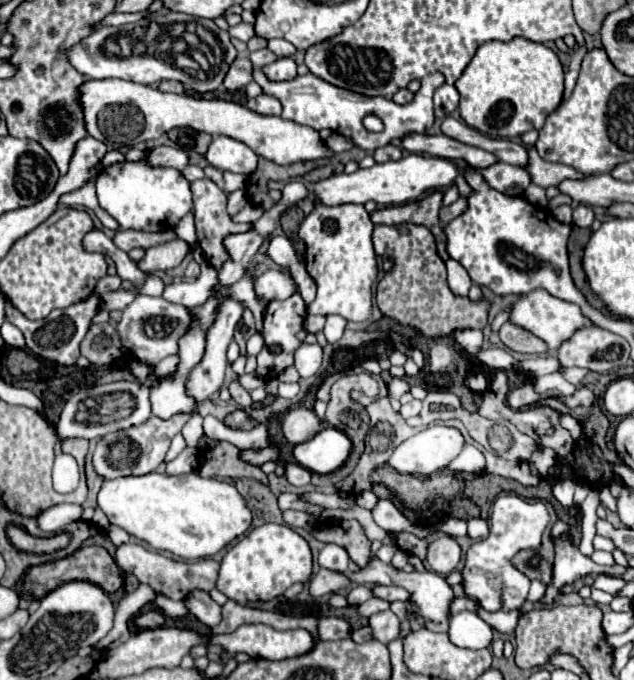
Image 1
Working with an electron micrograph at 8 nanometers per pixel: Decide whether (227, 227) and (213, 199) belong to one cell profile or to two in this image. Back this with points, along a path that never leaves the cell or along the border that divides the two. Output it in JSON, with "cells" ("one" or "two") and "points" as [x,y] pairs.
{"cells":"one","points":[[222,212]]}

